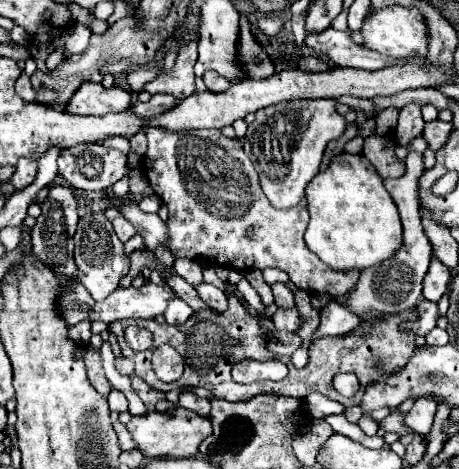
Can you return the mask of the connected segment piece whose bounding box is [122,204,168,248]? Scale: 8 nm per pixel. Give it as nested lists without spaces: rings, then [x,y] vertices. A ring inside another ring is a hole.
[[[138,204],[122,206],[122,214],[134,224],[138,234],[144,238],[146,248],[168,246],[168,226],[160,220],[158,214],[146,214],[138,208]]]

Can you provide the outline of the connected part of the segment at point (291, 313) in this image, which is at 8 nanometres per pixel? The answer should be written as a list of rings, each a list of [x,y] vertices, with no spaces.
[[[278,308],[276,314],[272,316],[272,322],[276,326],[276,330],[284,330],[284,332],[296,332],[298,330],[298,310],[296,308]]]

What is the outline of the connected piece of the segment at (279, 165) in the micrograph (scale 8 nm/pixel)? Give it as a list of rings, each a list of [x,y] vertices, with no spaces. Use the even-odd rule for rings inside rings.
[[[332,98],[294,100],[256,112],[256,120],[248,126],[248,132],[242,138],[242,146],[260,174],[262,190],[272,206],[290,208],[302,202],[308,182],[318,174],[326,144],[338,140],[346,126],[348,122],[336,112],[336,100]]]

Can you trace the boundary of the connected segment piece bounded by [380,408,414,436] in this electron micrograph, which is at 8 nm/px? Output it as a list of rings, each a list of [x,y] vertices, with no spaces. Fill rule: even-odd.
[[[392,408],[390,414],[380,422],[380,428],[382,428],[384,432],[394,432],[394,434],[398,434],[398,436],[414,434],[414,432],[404,424],[404,418],[406,418],[404,412],[400,412],[398,408]]]

